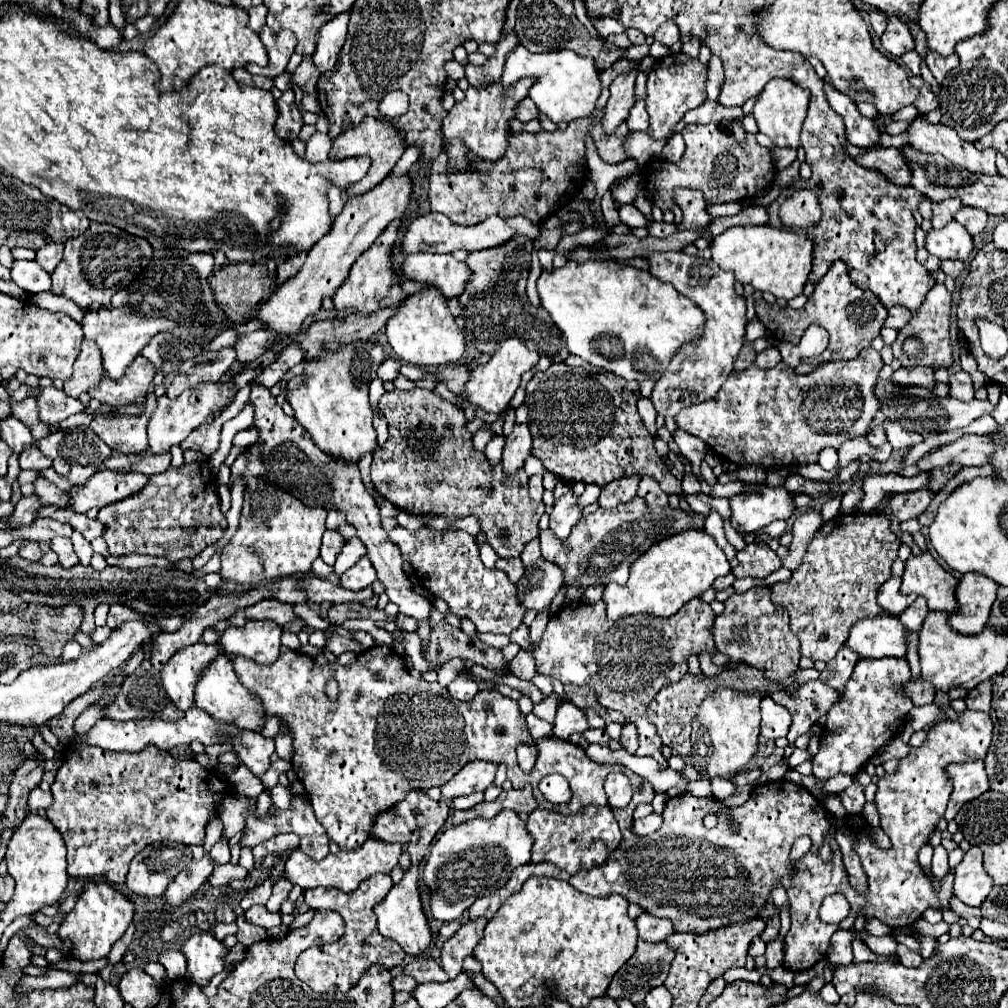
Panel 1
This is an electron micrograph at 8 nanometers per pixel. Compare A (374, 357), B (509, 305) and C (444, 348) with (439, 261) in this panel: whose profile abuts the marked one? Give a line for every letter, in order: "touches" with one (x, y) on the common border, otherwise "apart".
A: apart
B: touches (467, 280)
C: touches (440, 292)

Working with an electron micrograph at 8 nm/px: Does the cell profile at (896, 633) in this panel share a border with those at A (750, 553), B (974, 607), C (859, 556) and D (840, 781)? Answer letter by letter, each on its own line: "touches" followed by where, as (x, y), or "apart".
A: apart
B: apart
C: touches (857, 622)
D: apart

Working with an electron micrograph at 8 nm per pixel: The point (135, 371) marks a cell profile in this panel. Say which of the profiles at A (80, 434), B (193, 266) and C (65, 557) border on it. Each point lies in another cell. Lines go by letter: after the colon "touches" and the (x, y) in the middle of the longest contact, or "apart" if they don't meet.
A: apart
B: touches (124, 371)
C: apart

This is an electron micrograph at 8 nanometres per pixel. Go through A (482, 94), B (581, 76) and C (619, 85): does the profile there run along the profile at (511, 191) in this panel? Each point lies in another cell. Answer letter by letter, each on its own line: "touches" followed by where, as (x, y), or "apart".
A: touches (475, 155)
B: touches (576, 119)
C: touches (602, 125)

